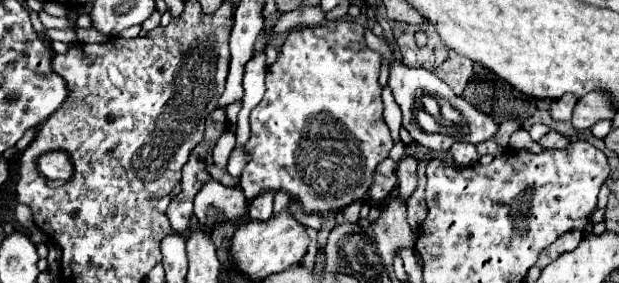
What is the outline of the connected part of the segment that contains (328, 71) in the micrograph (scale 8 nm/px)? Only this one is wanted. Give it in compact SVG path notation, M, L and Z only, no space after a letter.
M338 19L338 21L328 21L324 25L316 25L316 27L302 27L302 29L294 29L286 35L286 41L280 47L278 59L276 63L270 65L268 73L266 73L266 93L264 99L252 109L250 113L250 139L246 143L246 151L250 151L250 163L244 167L242 171L242 179L240 179L240 187L246 195L246 199L254 199L264 191L286 191L290 193L294 199L300 201L300 205L304 207L306 213L336 213L340 209L344 209L346 205L362 199L368 191L368 185L372 181L372 173L376 169L376 165L388 157L388 151L392 149L394 141L390 135L390 129L382 117L382 85L378 83L378 75L380 75L380 67L382 67L382 57L368 49L364 43L364 27L356 21L346 21L346 19Z

